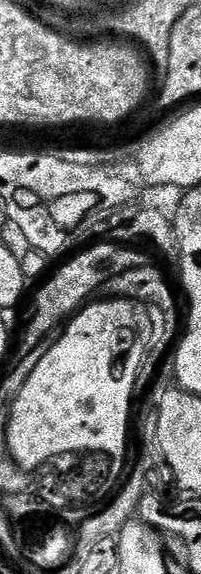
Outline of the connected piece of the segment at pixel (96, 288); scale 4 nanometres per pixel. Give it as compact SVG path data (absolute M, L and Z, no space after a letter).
M113 240L98 242L95 246L80 251L75 258L68 259L54 275L51 273L41 283L43 286L34 294L34 315L30 318L30 334L34 338L38 338L34 340L49 339L63 323L73 318L83 306L87 305L101 291L102 286L107 284L108 280L112 280L114 276L128 272L129 269L147 265L148 258L144 251L130 249L134 248Z

